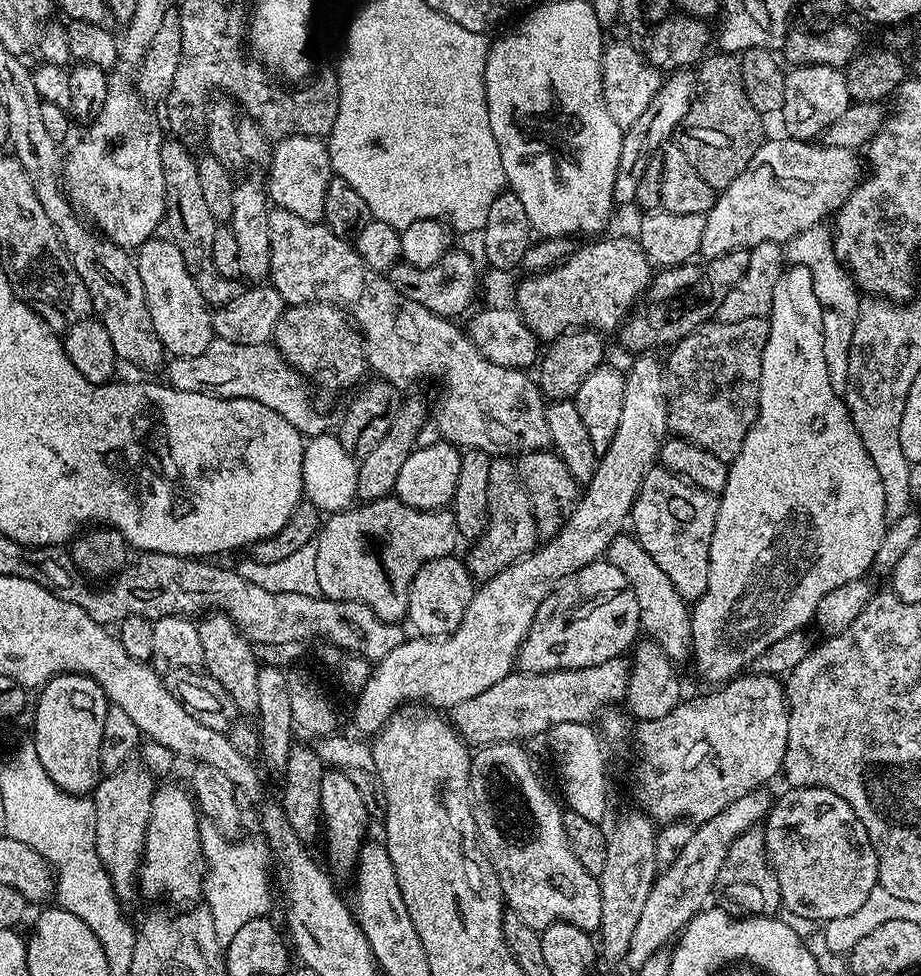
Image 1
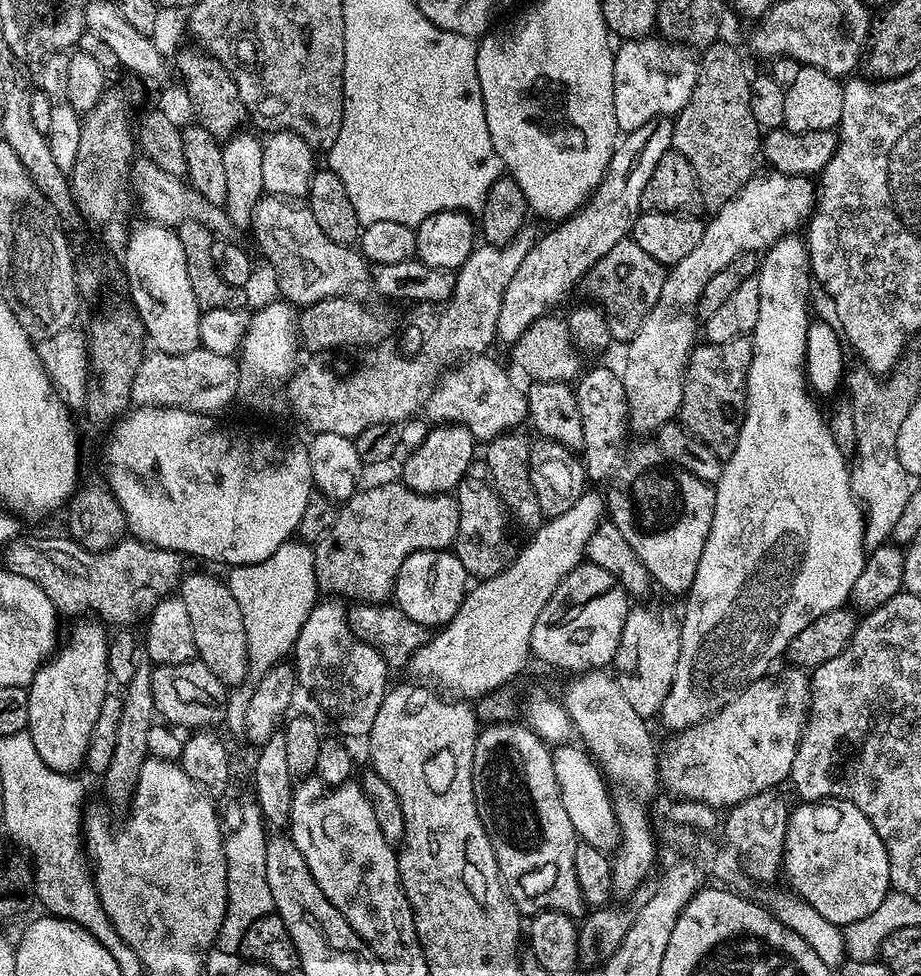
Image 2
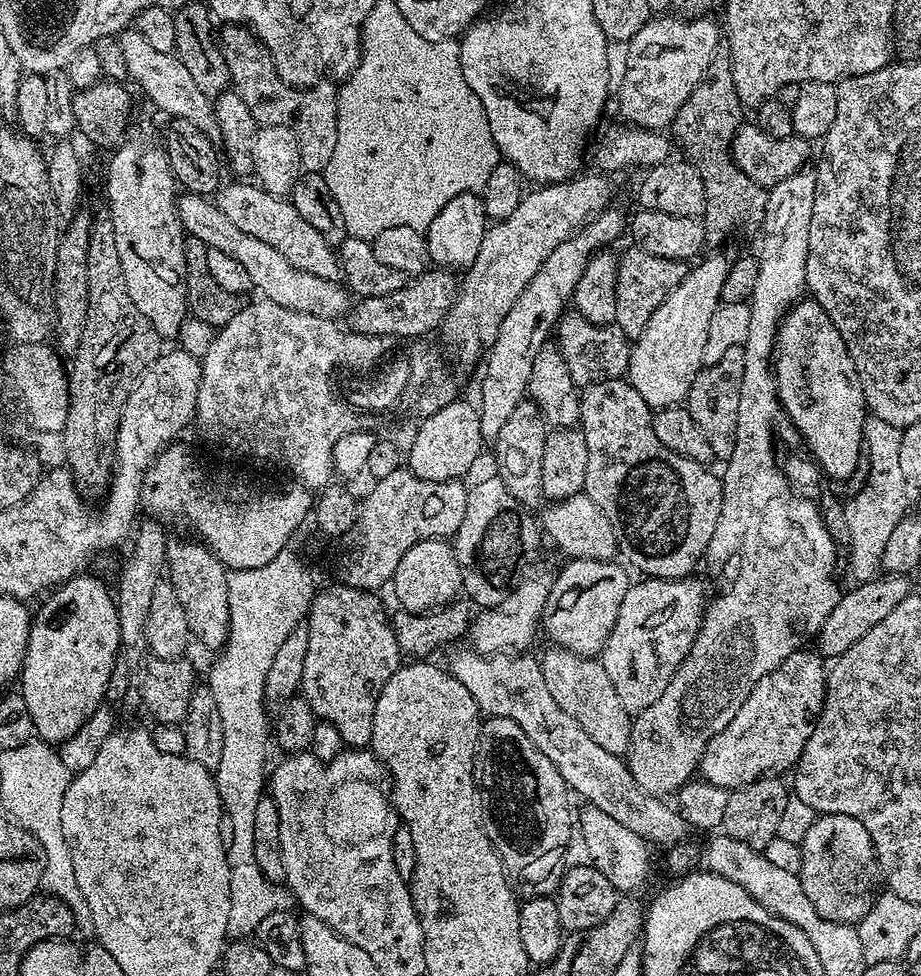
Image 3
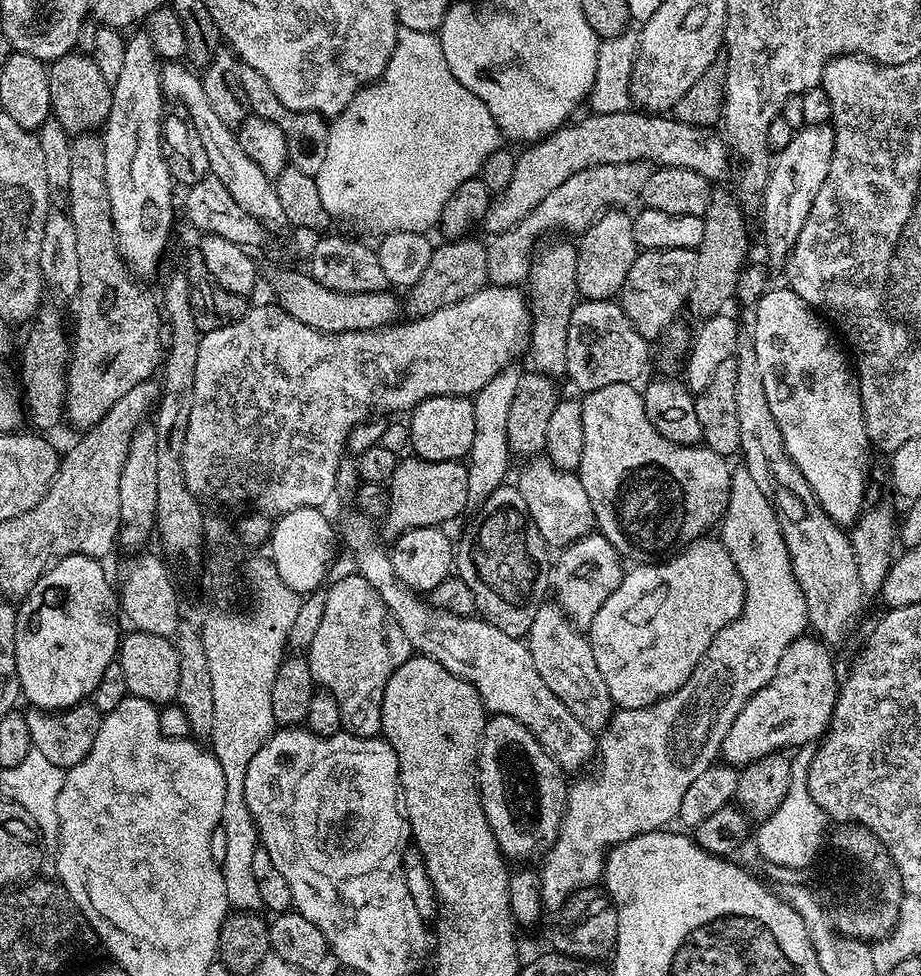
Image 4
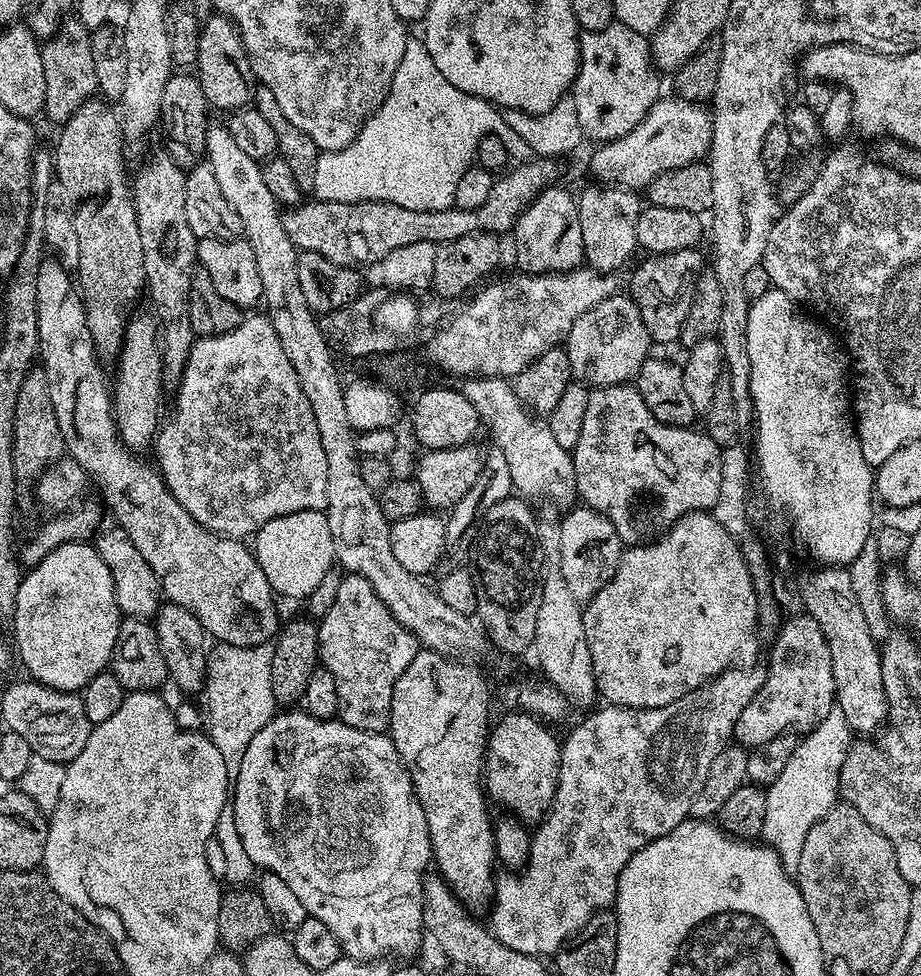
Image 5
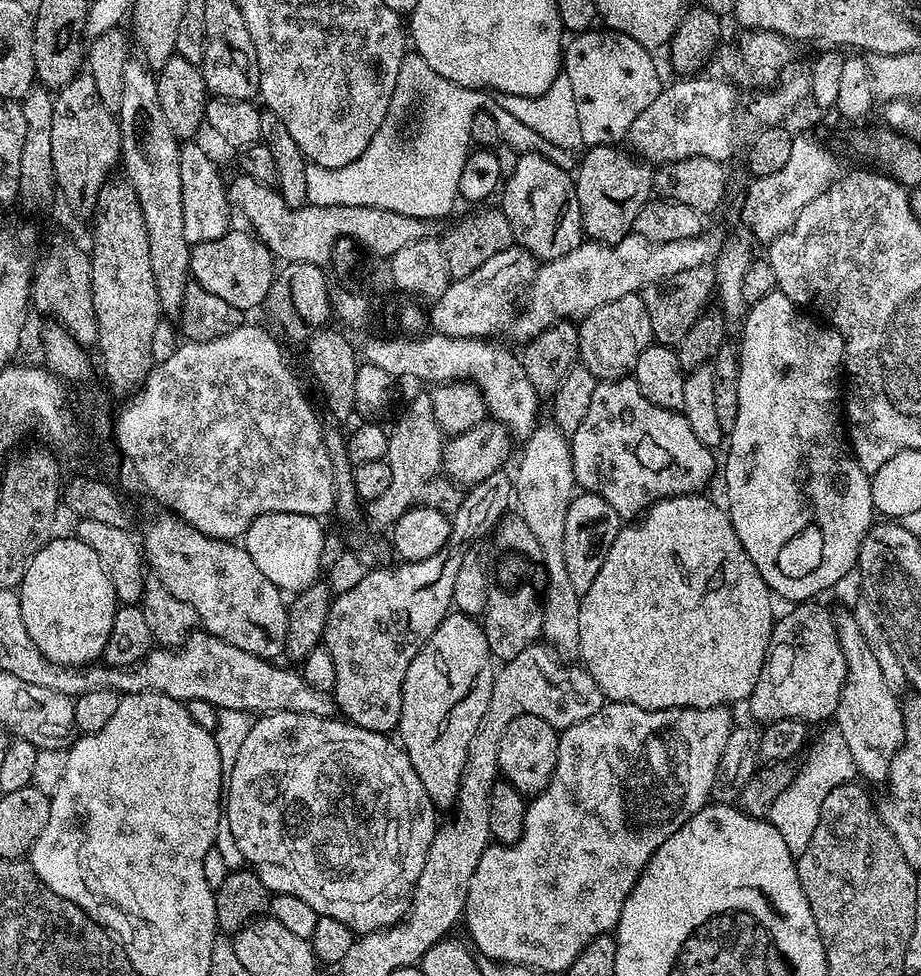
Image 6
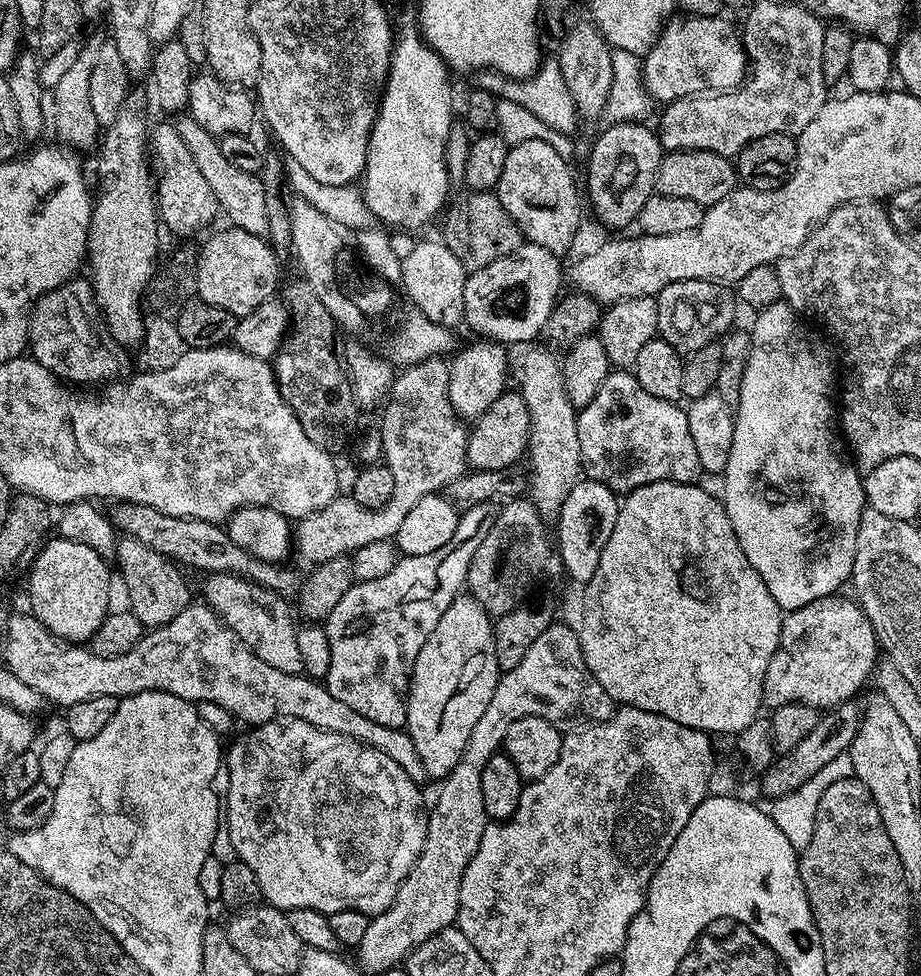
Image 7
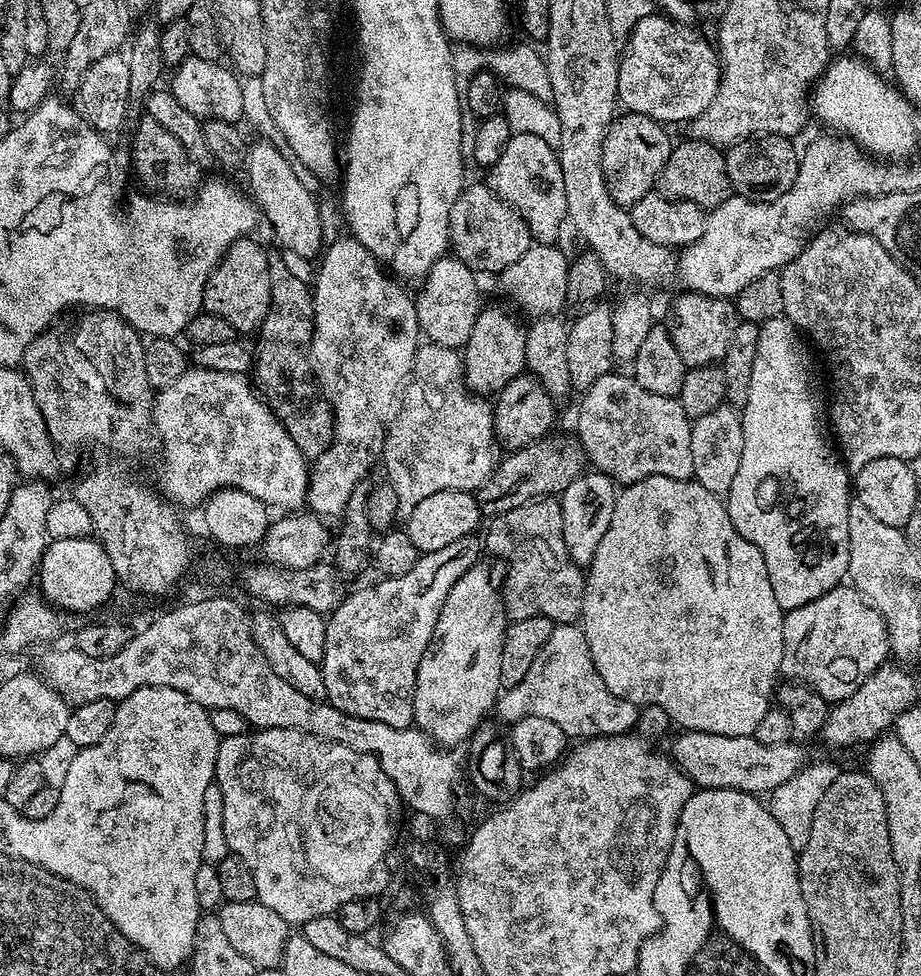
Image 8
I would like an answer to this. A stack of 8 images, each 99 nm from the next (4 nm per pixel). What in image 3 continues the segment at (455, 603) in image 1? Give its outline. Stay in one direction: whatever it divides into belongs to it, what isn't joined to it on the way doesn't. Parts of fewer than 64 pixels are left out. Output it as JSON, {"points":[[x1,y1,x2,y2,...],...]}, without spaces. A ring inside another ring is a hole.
{"points":[[447,539,423,540,410,546,410,550,406,550,406,554,402,554,402,562,398,562,398,570,394,570,390,588,396,591,396,600,400,603,397,605,406,612,431,612,434,608,451,604,453,600,457,599,462,588,455,547]]}

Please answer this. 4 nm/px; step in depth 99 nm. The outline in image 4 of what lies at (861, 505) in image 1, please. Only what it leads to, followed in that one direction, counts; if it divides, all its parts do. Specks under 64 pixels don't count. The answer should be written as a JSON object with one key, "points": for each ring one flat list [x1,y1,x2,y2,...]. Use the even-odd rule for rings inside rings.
{"points":[[831,123,797,127,790,138,790,146,775,153,762,193,764,213,760,216,764,223,764,244,774,263,783,265,787,261,792,245,802,230,802,222,806,222,806,214,810,214,810,206,814,206,814,198,818,198,822,182,826,182,826,170,830,170,833,154,834,130],[743,466,737,467,732,473,732,489,728,506,724,509,724,519,718,528,718,536,726,546,730,558,734,558,744,583,742,610,738,618,734,618,734,622,714,634,706,654,702,654,698,666,694,666,690,678,686,678,681,688,674,690,657,704,613,711,608,725,598,736,600,769,593,780,581,775,576,778,581,780,571,781,556,841,543,853,544,865,539,865,538,871,545,909,559,910,573,892,599,885,604,874,604,858,609,848,647,832,659,832,671,825,668,824,671,820,675,821,679,817,686,790,693,784,694,778,702,774,702,770,717,763,726,730,730,730,742,706,746,706,748,699,770,682,782,654,786,654,786,646,809,631,806,598,802,598,802,590,794,578,792,559,788,557,776,511,766,494,762,494,762,490,754,486,754,478,750,478]]}

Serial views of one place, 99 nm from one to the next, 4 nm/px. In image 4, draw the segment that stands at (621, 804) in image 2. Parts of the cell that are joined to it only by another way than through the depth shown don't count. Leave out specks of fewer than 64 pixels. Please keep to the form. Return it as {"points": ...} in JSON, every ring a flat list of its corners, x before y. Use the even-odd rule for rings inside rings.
{"points":[[545,602,540,605,530,622,526,643,542,682,554,690,562,706,566,706,589,732,596,734,603,730,614,711,610,690,606,690,606,678,602,678,598,662,594,662,594,650,587,635,565,616,559,604]]}

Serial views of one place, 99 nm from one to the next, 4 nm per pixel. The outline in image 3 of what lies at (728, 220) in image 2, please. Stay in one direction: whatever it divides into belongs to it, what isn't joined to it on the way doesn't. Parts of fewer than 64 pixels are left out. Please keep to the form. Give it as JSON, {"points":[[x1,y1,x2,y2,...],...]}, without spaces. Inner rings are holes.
{"points":[[705,255,703,259,689,267,682,282,678,282,678,286,674,286,674,290,670,290,670,294,664,299,662,306,658,306,658,310,654,310,654,314,650,314,650,322,646,322,642,334,635,337,628,353,626,379,629,384,634,386,634,390,638,390,638,394,642,394,648,407,653,410,683,405,688,399,688,391,694,378,701,368,705,367,706,330,710,318,722,303,724,280,728,276,730,263,729,257,707,256]]}

